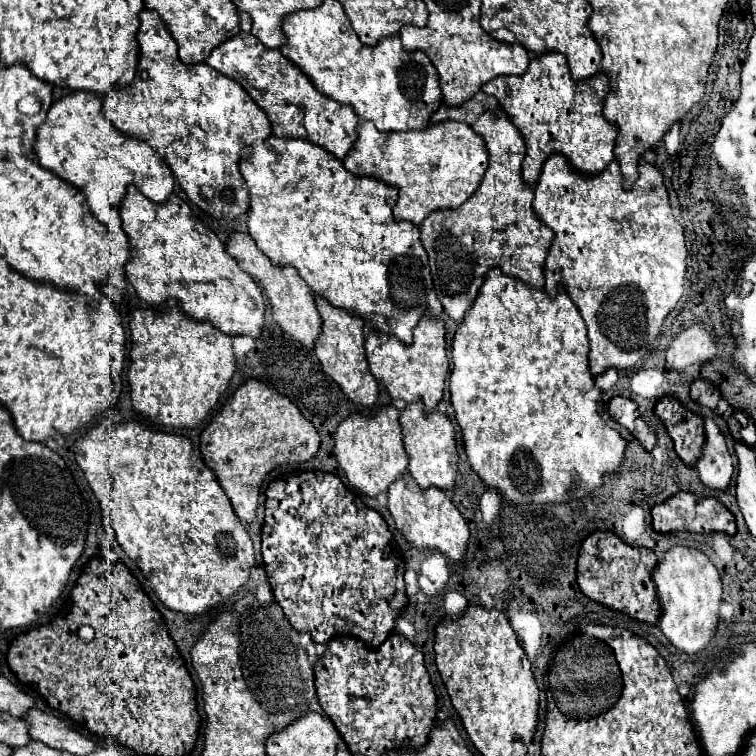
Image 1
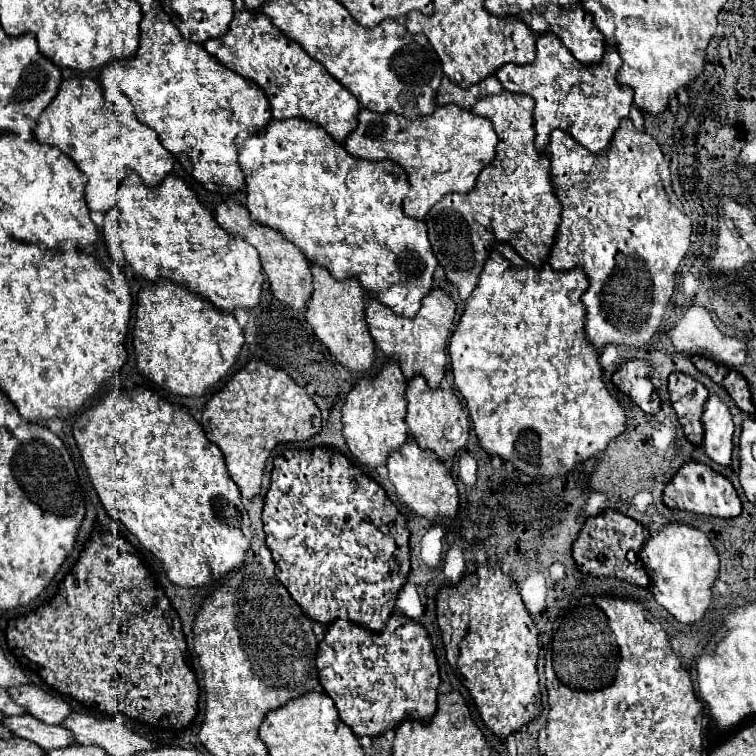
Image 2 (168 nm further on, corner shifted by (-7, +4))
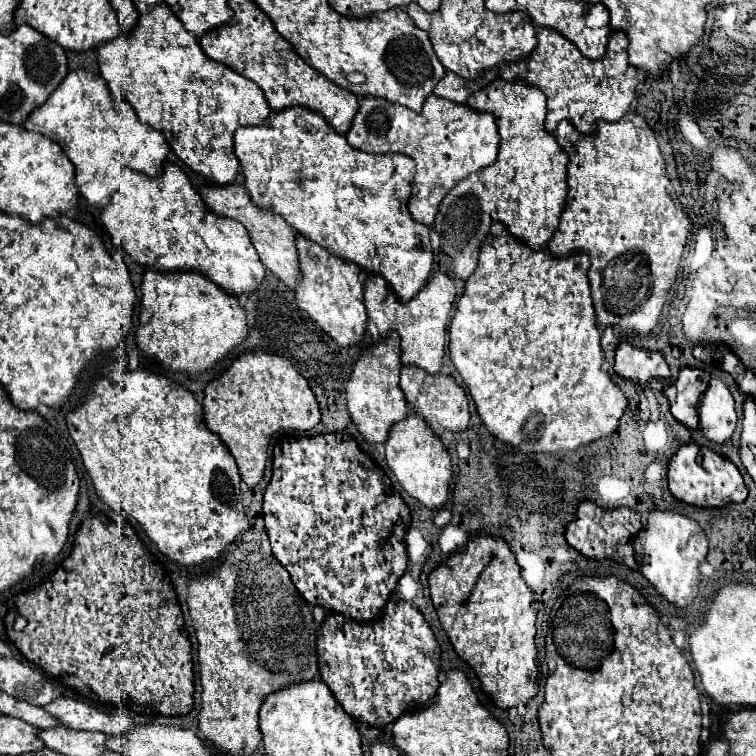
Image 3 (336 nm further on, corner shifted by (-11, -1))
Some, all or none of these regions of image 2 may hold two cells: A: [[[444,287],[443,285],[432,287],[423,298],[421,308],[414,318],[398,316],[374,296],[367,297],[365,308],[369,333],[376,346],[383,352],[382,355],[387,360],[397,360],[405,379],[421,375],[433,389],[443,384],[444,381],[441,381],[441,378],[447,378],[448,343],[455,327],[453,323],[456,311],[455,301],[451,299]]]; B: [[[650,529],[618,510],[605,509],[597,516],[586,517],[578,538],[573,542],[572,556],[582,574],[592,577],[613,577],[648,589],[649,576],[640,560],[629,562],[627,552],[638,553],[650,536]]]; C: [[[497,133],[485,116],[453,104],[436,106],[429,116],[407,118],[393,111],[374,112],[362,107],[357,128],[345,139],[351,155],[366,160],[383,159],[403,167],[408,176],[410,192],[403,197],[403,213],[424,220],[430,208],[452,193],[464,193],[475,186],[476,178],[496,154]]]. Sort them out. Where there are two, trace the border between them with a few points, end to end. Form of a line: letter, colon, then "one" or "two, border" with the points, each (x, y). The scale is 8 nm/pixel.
A: one
B: one
C: one

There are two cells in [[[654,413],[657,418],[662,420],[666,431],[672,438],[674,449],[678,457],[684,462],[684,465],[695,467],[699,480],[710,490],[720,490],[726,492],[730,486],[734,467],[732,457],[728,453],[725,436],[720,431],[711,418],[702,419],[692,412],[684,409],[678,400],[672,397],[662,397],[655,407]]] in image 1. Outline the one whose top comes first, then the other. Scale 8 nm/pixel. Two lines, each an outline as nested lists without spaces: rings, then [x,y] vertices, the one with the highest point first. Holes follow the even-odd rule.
[[[662,397],[654,413],[662,420],[684,465],[695,467],[705,443],[704,419],[684,409],[672,397]]]
[[[704,420],[705,443],[695,469],[699,480],[710,490],[726,492],[730,486],[734,467],[728,453],[725,436],[714,420]]]

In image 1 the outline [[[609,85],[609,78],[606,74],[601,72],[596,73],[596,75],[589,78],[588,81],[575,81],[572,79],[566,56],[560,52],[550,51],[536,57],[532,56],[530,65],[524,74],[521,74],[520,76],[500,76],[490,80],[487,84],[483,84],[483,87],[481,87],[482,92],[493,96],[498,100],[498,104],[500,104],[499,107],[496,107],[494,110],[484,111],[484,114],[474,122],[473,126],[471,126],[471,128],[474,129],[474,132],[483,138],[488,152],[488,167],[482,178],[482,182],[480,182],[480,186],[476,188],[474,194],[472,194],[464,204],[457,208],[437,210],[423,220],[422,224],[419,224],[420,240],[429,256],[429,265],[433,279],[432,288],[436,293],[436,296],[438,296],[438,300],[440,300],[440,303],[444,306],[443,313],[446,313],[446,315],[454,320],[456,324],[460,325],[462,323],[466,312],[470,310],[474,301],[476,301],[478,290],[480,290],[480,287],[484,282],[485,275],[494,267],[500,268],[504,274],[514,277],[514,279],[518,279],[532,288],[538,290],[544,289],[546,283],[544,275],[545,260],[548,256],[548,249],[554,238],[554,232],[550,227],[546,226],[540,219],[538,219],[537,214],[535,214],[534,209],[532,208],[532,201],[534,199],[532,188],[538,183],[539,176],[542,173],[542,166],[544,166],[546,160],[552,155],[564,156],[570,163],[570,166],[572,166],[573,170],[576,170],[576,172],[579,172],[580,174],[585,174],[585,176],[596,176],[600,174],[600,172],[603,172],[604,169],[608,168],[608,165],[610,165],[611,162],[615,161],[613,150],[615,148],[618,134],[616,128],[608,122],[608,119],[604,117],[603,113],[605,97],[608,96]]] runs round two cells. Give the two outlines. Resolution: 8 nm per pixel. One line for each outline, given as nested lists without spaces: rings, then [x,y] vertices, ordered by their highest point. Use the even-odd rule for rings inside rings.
[[[554,51],[532,56],[528,69],[520,76],[500,76],[483,84],[482,92],[498,100],[522,135],[526,154],[521,177],[527,186],[535,187],[542,166],[552,155],[564,156],[573,170],[585,176],[596,176],[615,161],[613,150],[618,134],[603,113],[609,85],[609,78],[601,72],[588,81],[575,81],[566,56]]]
[[[496,107],[494,110],[484,111],[484,114],[474,122],[474,125],[471,126],[474,129],[476,134],[479,134],[480,137],[483,138],[486,143],[486,149],[488,152],[488,167],[486,169],[486,173],[484,173],[484,177],[482,178],[482,182],[480,182],[480,186],[476,188],[474,194],[464,202],[464,204],[458,206],[457,208],[448,208],[443,210],[437,210],[435,213],[430,214],[425,220],[422,221],[422,224],[419,224],[419,232],[420,232],[420,240],[424,245],[424,249],[429,256],[429,265],[433,279],[432,288],[438,296],[438,300],[443,307],[443,313],[446,313],[456,324],[460,325],[463,321],[466,312],[470,310],[473,306],[474,301],[476,301],[476,297],[478,296],[478,290],[482,286],[484,282],[485,275],[490,271],[490,269],[494,267],[498,267],[504,272],[504,274],[514,277],[514,279],[520,280],[522,283],[528,284],[532,288],[536,288],[538,290],[544,289],[544,285],[546,283],[545,275],[544,275],[544,266],[545,260],[548,256],[548,249],[552,243],[554,238],[554,232],[548,226],[546,226],[540,219],[538,219],[537,214],[535,214],[534,209],[532,208],[532,201],[534,199],[533,189],[522,180],[521,177],[521,167],[522,162],[525,158],[526,148],[524,144],[524,140],[522,139],[522,135],[518,132],[518,129],[512,124],[510,118],[506,115],[503,108]]]

